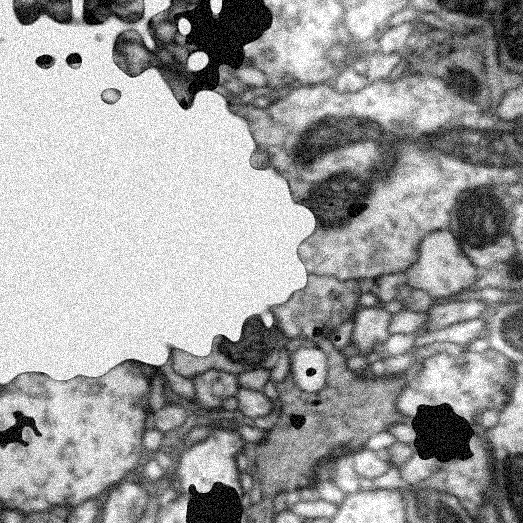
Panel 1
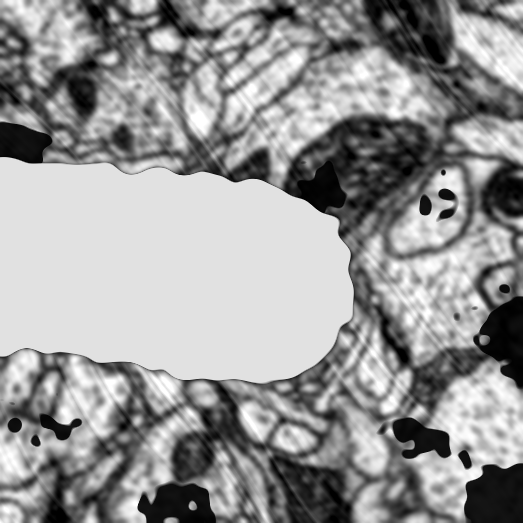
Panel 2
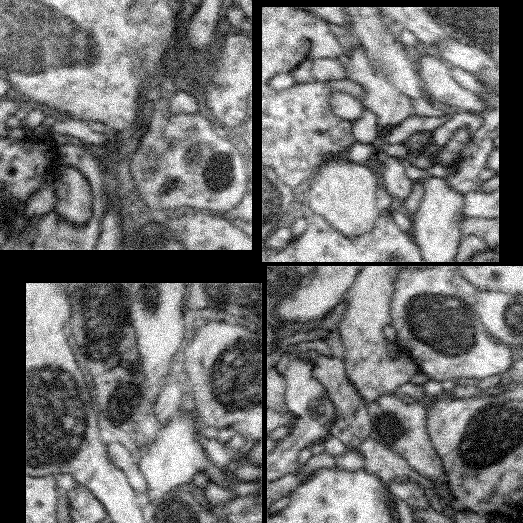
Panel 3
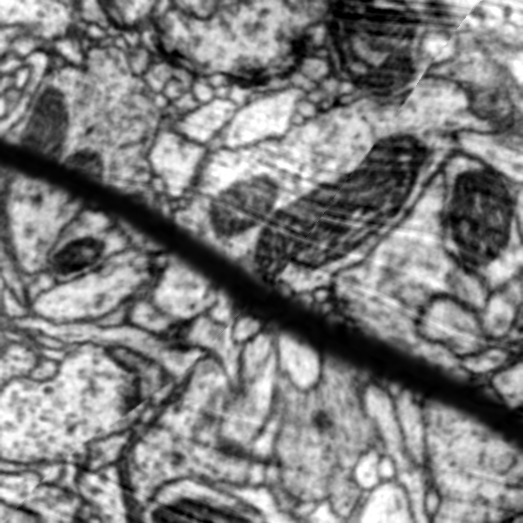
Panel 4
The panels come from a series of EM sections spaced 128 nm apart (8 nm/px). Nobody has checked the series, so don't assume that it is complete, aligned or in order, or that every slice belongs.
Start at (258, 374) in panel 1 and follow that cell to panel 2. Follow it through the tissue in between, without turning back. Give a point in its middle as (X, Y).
(204, 394)

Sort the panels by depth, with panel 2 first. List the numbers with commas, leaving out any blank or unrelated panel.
2, 4, 1, 3

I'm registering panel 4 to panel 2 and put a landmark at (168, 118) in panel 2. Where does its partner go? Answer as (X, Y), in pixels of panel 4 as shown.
(138, 144)

